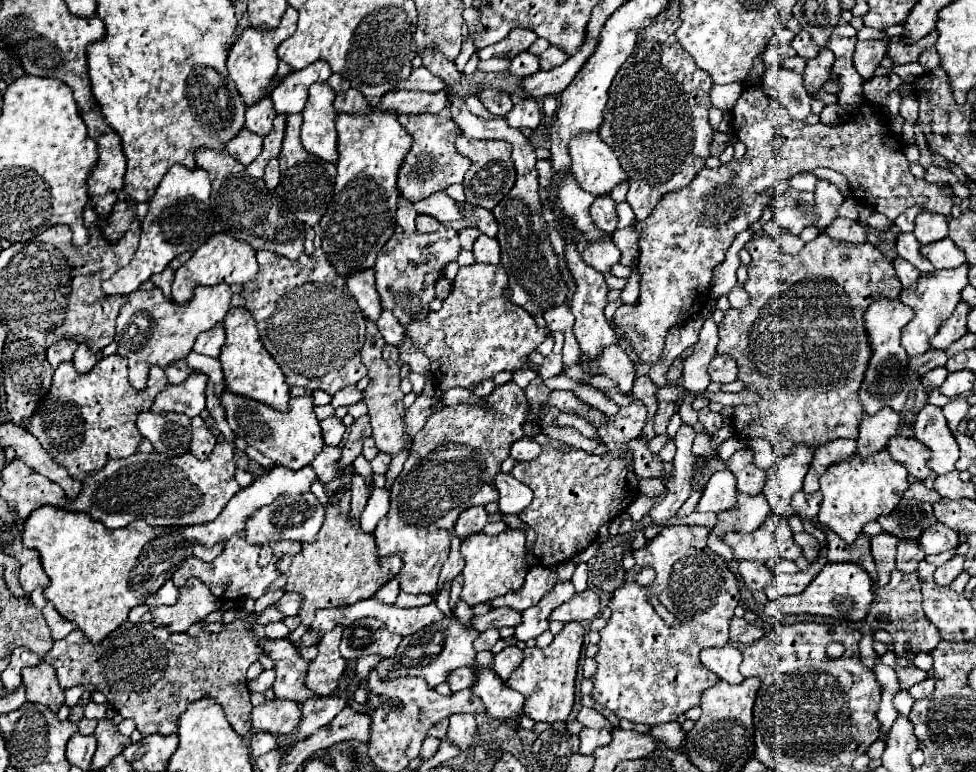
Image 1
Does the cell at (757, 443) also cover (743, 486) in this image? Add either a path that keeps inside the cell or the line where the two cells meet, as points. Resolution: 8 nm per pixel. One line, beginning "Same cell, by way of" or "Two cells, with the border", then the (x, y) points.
Two cells, with the border (748, 447), (750, 447), (754, 451), (755, 463), (760, 468), (763, 468), (767, 471)

